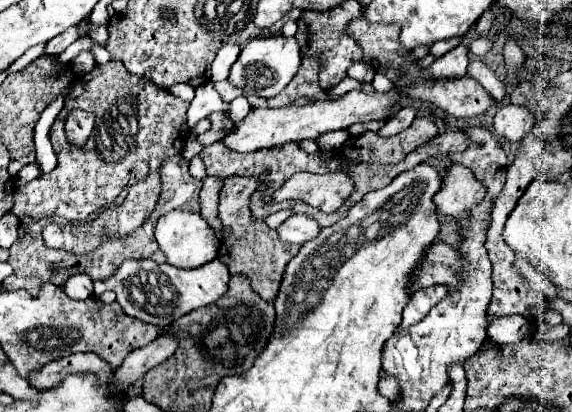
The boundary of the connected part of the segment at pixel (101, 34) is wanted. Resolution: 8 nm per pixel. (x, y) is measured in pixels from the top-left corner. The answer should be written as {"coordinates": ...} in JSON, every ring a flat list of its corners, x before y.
{"coordinates":[[88,24,88,28,90,28,88,36,94,38,100,46,106,46,106,42,108,42,108,30,106,30,106,26,96,26,96,30,94,30,94,26]]}

